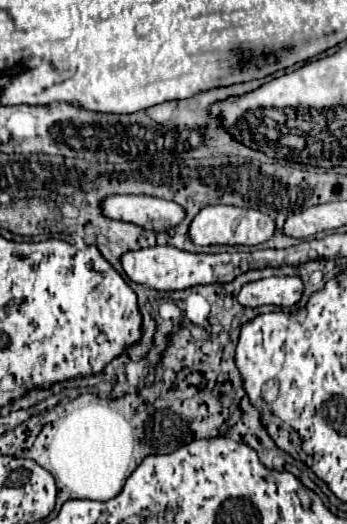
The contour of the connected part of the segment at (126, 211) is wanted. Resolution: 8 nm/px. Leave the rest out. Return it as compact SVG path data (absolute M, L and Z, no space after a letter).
M110 195L102 199L102 215L150 231L168 231L184 219L184 209L174 201L148 195Z

